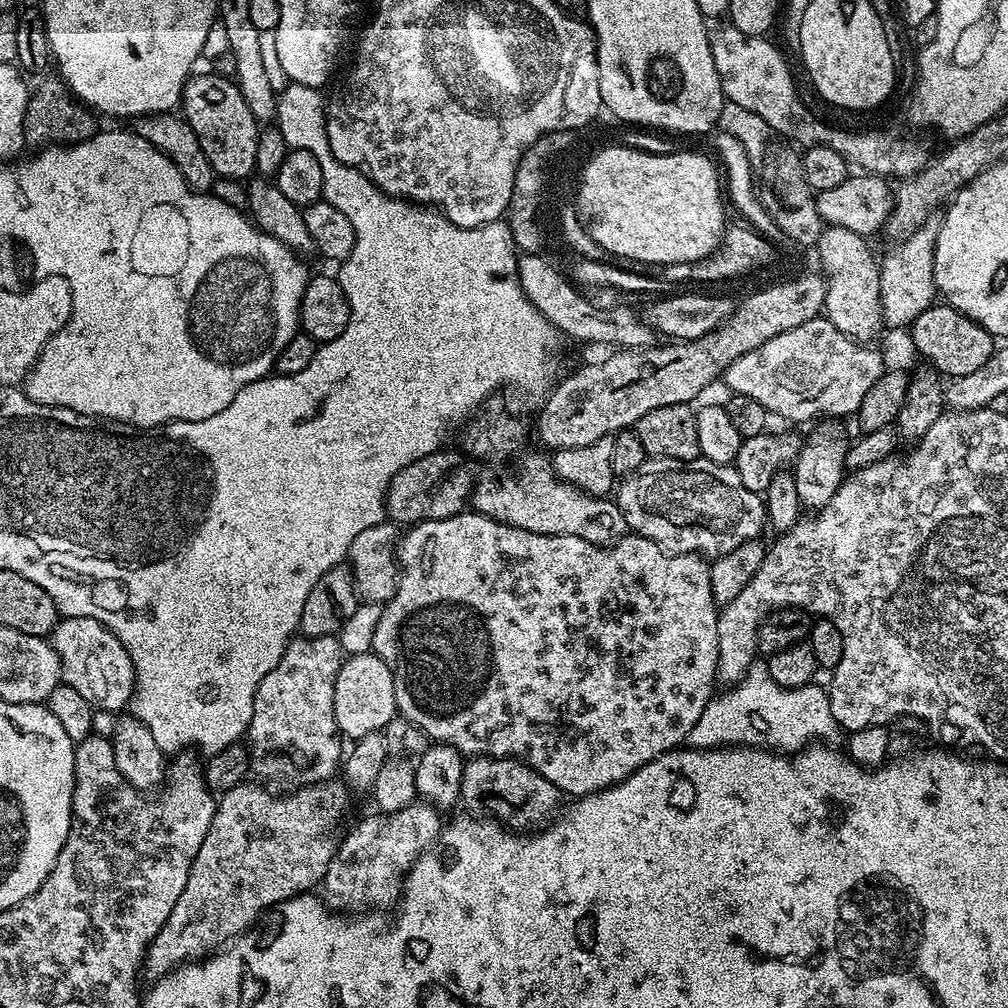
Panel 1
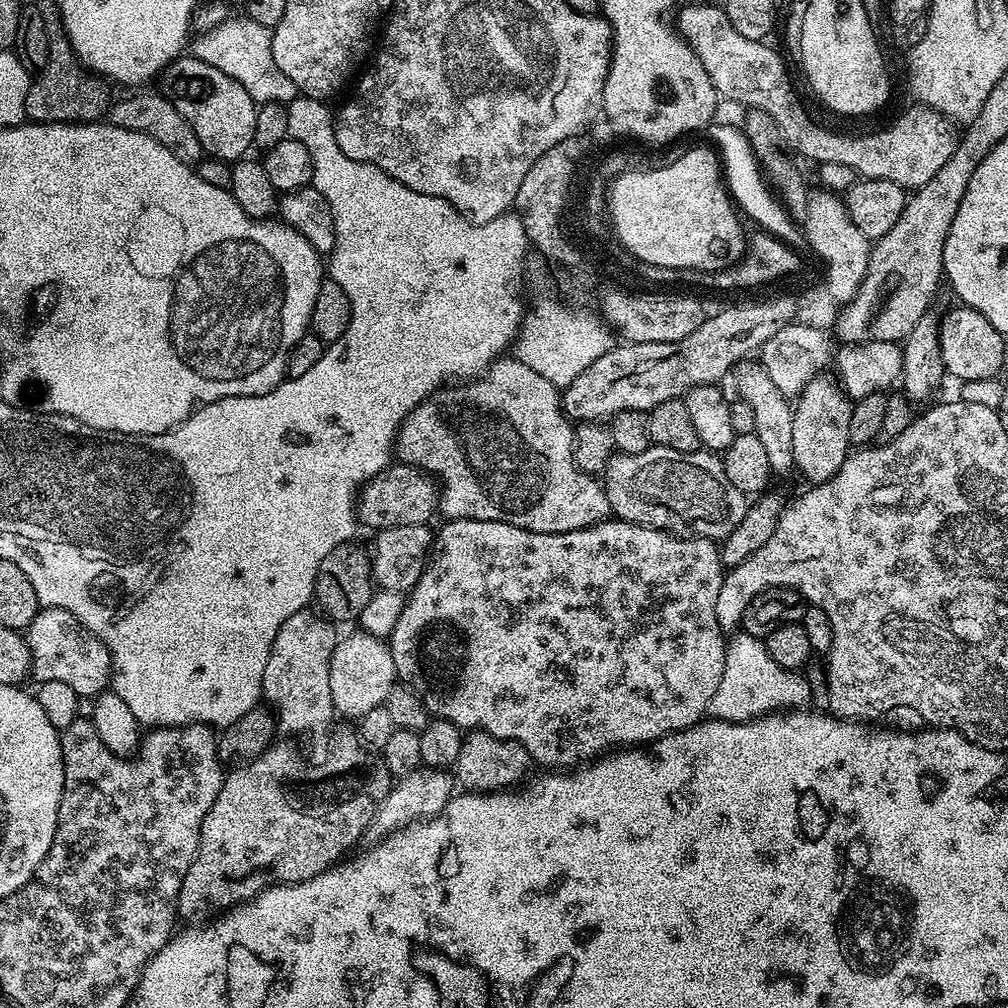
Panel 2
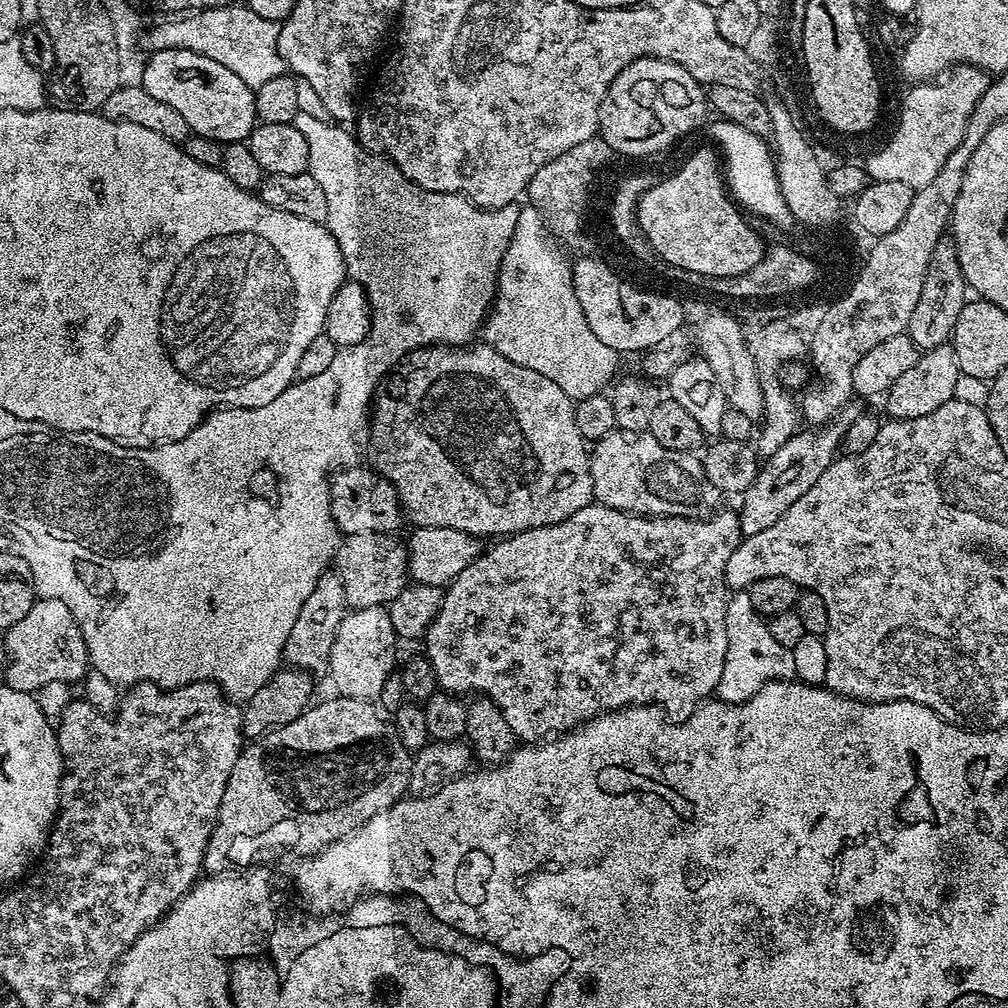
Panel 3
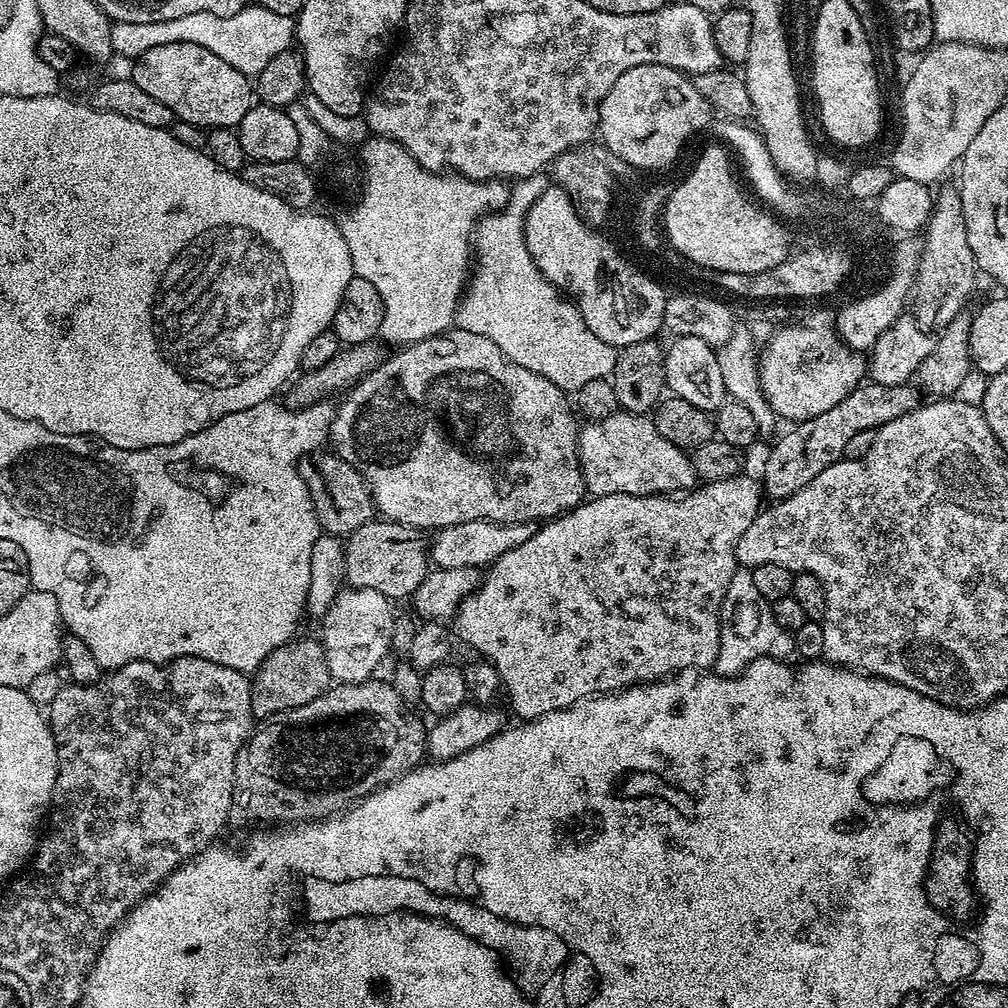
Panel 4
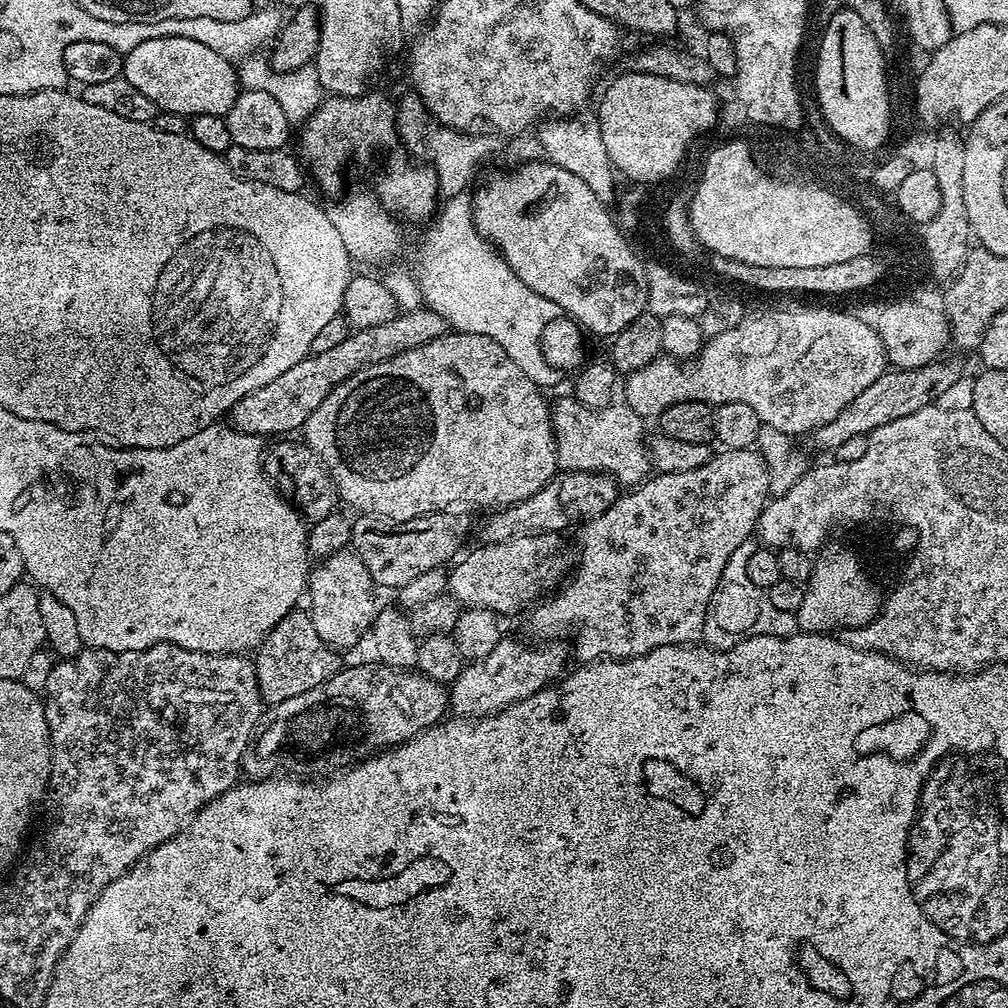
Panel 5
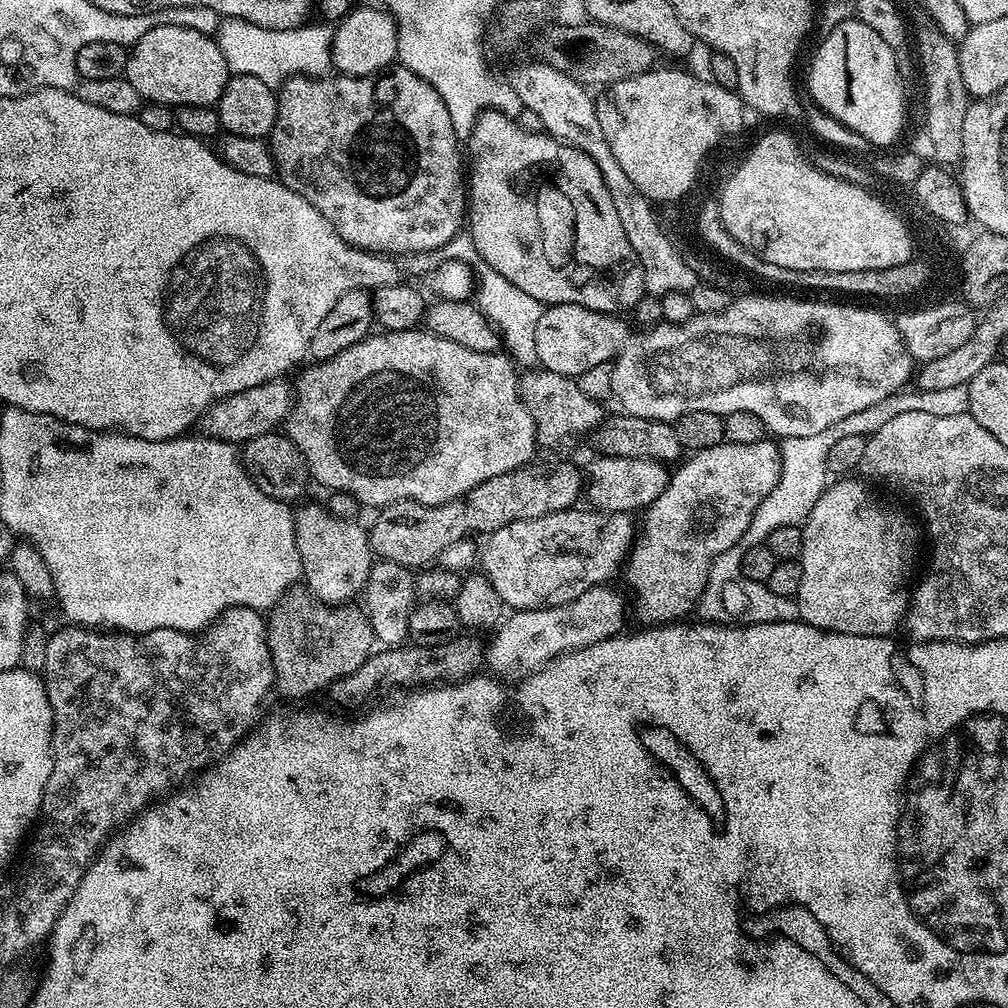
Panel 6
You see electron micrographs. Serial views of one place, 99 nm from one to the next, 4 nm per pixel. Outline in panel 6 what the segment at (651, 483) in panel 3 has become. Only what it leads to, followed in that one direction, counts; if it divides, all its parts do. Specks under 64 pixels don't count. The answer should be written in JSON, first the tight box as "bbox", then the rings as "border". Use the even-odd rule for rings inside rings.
{"bbox":[520,370,606,448],"border":[[[528,370],[520,376],[520,397],[530,410],[536,423],[536,439],[541,445],[556,448],[575,436],[595,433],[606,419],[605,405],[598,400],[586,398],[582,390],[578,390],[575,379],[562,374],[543,370]]]}

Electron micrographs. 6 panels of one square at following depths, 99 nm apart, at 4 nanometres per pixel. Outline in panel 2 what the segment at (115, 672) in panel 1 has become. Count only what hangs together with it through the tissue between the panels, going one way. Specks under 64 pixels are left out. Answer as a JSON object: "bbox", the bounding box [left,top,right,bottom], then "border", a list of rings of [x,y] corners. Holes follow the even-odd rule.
{"bbox":[26,607,112,698],"border":[[[41,607],[28,624],[26,639],[32,655],[31,675],[37,681],[66,682],[81,698],[95,698],[109,687],[112,655],[97,636],[80,625],[74,614],[61,608]]]}

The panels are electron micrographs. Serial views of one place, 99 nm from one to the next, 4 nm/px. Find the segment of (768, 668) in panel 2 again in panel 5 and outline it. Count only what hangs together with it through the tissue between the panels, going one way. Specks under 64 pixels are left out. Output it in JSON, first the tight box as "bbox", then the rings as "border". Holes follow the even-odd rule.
{"bbox":[702,538,798,654],"border":[[[752,538],[742,542],[742,546],[738,546],[738,550],[730,554],[726,562],[726,570],[722,570],[722,578],[716,587],[714,600],[717,605],[728,604],[728,608],[713,606],[708,609],[702,637],[703,643],[717,652],[726,654],[741,640],[749,640],[753,634],[761,630],[770,630],[771,635],[774,636],[794,636],[798,631],[795,612],[774,610],[767,595],[758,586],[754,586],[750,578],[746,578],[746,562],[750,554],[754,554],[757,546],[757,541]]]}

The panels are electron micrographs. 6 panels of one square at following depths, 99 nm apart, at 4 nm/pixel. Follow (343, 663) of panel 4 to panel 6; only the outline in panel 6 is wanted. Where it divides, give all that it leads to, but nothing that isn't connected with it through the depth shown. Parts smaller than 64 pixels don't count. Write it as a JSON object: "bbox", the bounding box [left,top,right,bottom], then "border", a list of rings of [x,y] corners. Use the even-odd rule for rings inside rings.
{"bbox":[295,504,374,606],"border":[[[312,504],[309,508],[295,509],[296,541],[298,542],[298,558],[303,583],[312,595],[317,596],[323,604],[329,606],[344,606],[361,595],[368,582],[368,575],[374,563],[372,541],[369,533],[356,520],[343,520],[338,518],[327,507]]]}

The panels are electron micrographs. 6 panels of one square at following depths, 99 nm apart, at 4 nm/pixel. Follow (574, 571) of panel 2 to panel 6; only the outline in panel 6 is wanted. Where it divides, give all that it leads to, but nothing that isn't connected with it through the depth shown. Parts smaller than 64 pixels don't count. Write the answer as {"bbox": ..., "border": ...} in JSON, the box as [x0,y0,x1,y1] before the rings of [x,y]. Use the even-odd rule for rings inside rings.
{"bbox":[622,438,780,626],"border":[[[765,438],[750,445],[738,446],[737,444],[723,443],[714,446],[710,450],[702,450],[701,452],[693,452],[679,465],[681,466],[677,472],[673,471],[668,480],[666,490],[662,490],[662,494],[658,494],[658,498],[652,503],[651,508],[645,508],[642,512],[644,516],[644,524],[639,525],[639,539],[633,543],[632,550],[628,554],[628,559],[622,568],[622,577],[626,583],[632,587],[632,596],[636,599],[636,616],[641,620],[644,626],[659,626],[661,624],[671,624],[673,622],[683,621],[696,608],[696,603],[702,600],[704,596],[704,587],[708,584],[710,578],[710,570],[712,563],[722,554],[726,554],[726,550],[730,550],[730,546],[734,546],[742,538],[742,534],[746,534],[746,530],[752,521],[752,515],[758,510],[758,506],[762,506],[762,502],[770,494],[770,490],[774,490],[774,486],[780,477],[780,446],[775,439]]]}

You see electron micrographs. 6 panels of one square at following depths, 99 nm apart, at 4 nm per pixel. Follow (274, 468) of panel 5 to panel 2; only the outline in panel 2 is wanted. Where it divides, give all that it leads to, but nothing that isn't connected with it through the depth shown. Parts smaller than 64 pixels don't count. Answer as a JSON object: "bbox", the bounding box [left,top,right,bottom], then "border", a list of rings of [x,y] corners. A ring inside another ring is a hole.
{"bbox":[356,462,438,530],"border":[[[403,462],[393,463],[368,481],[358,493],[356,515],[359,523],[371,530],[428,524],[438,508],[438,484],[429,473]]]}

